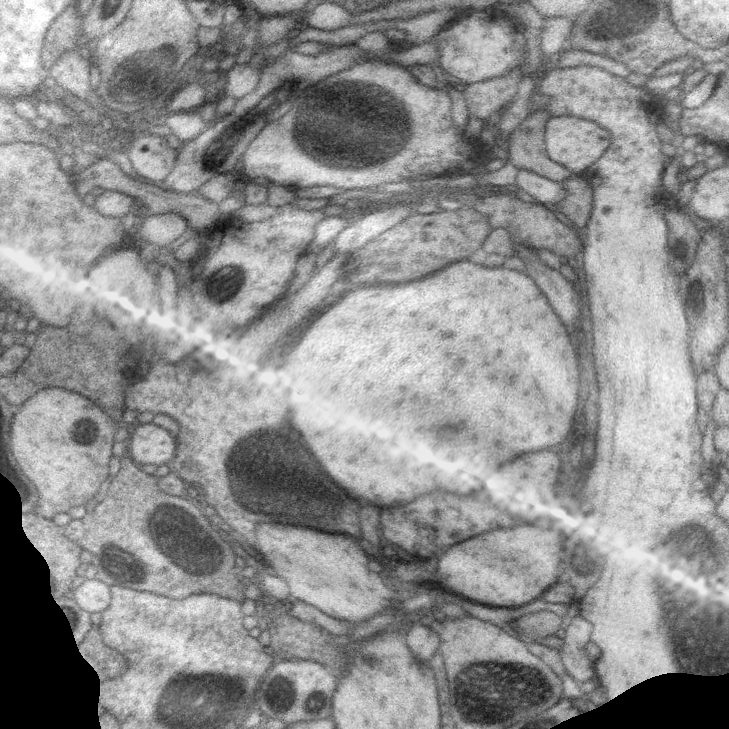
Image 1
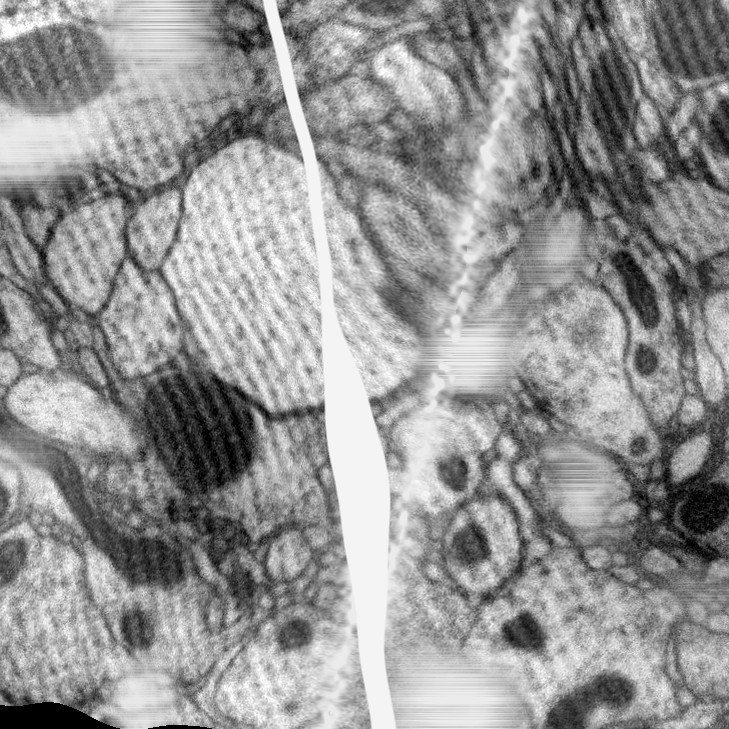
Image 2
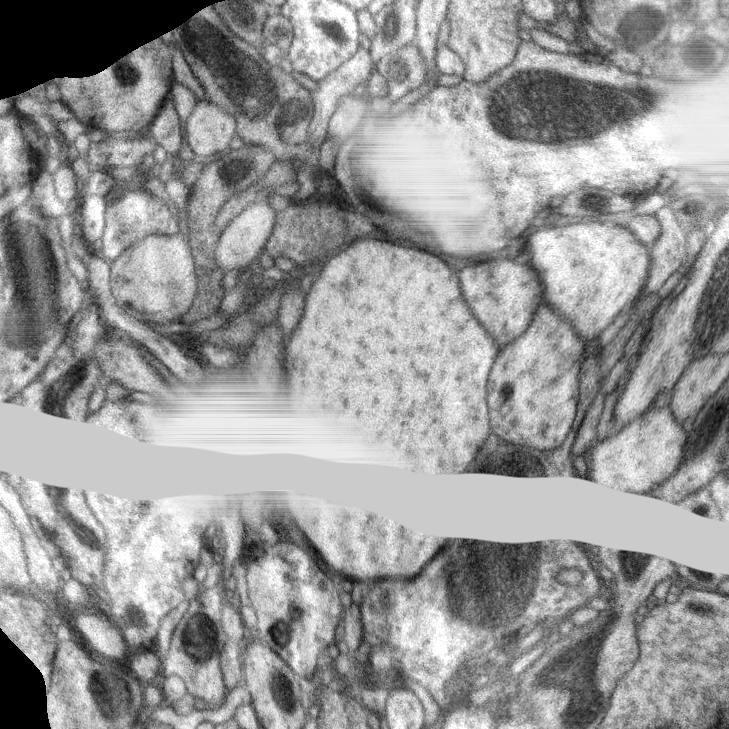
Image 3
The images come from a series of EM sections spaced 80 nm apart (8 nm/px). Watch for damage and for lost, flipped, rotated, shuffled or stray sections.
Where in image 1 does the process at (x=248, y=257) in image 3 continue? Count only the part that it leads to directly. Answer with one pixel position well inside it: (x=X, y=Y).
(x=548, y=192)

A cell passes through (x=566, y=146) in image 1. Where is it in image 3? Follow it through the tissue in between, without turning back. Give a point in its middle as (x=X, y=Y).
(x=132, y=217)

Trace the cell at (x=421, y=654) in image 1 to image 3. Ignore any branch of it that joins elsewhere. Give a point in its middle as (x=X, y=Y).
(x=695, y=388)

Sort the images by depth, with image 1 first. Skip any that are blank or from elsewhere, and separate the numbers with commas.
1, 2, 3

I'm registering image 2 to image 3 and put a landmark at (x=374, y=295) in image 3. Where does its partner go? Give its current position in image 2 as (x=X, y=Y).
(x=248, y=186)

